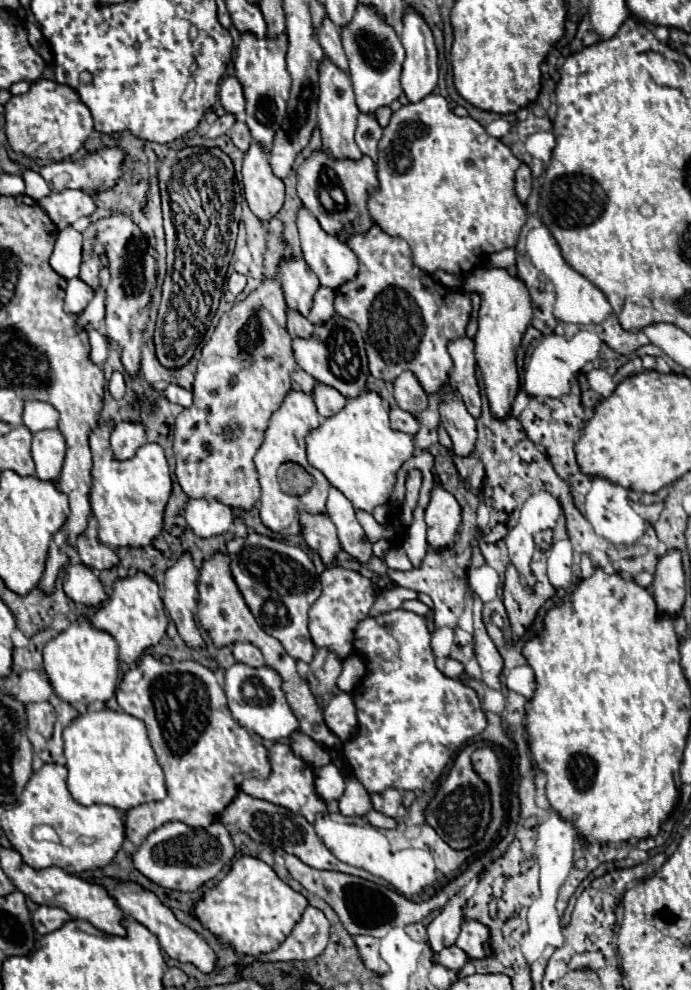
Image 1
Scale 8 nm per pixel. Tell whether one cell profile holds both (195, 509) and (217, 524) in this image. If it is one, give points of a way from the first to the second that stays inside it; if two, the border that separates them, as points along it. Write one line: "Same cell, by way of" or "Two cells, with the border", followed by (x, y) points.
Same cell, by way of (212, 519)

